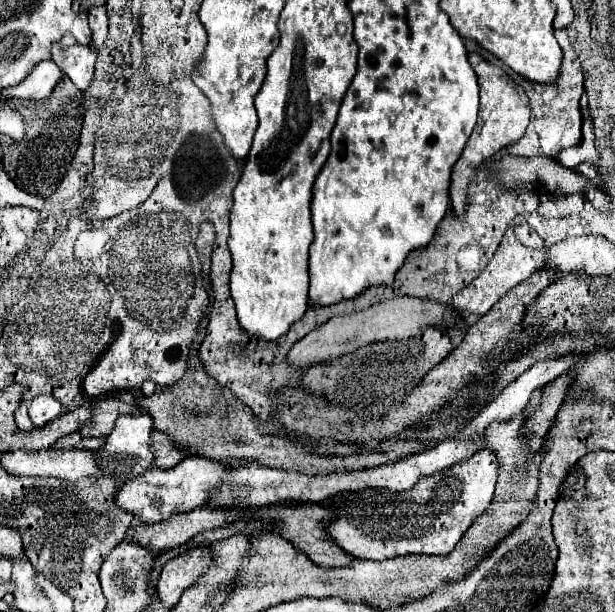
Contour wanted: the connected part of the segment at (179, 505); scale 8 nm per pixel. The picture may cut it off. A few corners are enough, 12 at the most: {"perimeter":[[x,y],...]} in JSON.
{"perimeter":[[186,456],[126,482],[116,504],[144,524],[206,504],[228,466]]}

